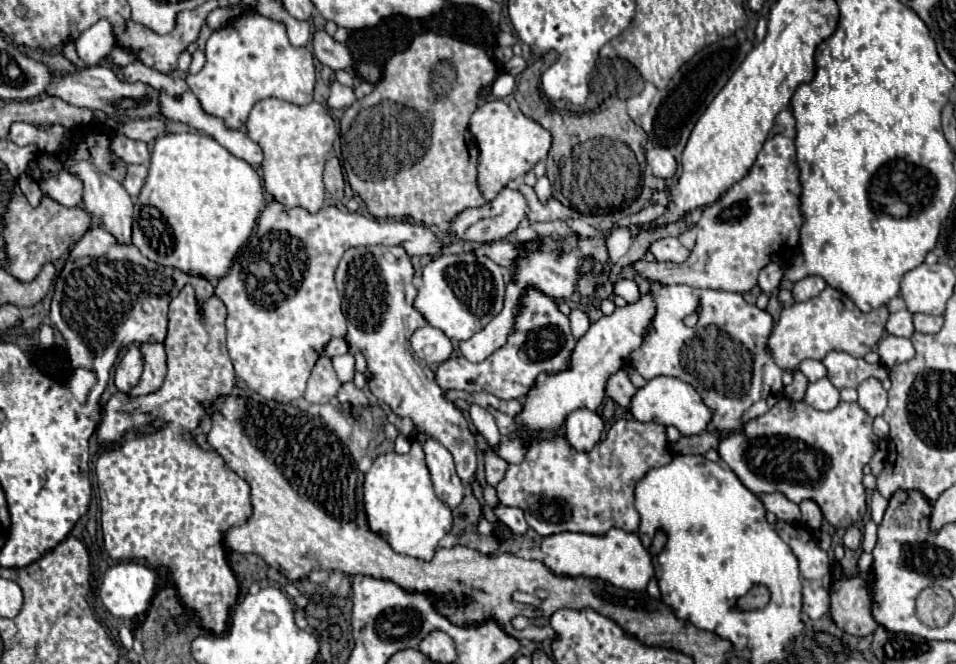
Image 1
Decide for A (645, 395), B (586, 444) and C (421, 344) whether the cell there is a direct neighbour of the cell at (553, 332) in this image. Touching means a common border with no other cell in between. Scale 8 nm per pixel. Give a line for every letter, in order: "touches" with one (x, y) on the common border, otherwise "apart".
A: apart
B: apart
C: touches (444, 361)

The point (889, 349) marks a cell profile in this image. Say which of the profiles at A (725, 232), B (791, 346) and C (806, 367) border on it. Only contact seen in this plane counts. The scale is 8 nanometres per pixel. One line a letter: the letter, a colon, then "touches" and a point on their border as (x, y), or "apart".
A: apart
B: touches (879, 340)
C: apart

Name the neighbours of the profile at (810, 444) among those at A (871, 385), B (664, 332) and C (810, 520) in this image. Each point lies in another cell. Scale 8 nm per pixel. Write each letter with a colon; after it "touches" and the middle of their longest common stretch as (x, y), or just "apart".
A: touches (864, 410)
B: touches (731, 434)
C: touches (817, 505)

